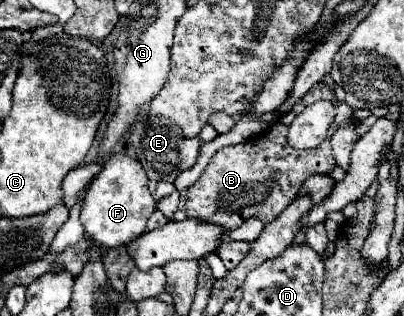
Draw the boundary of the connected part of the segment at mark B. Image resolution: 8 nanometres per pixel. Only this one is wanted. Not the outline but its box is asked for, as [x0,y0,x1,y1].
[184,99,336,229]

